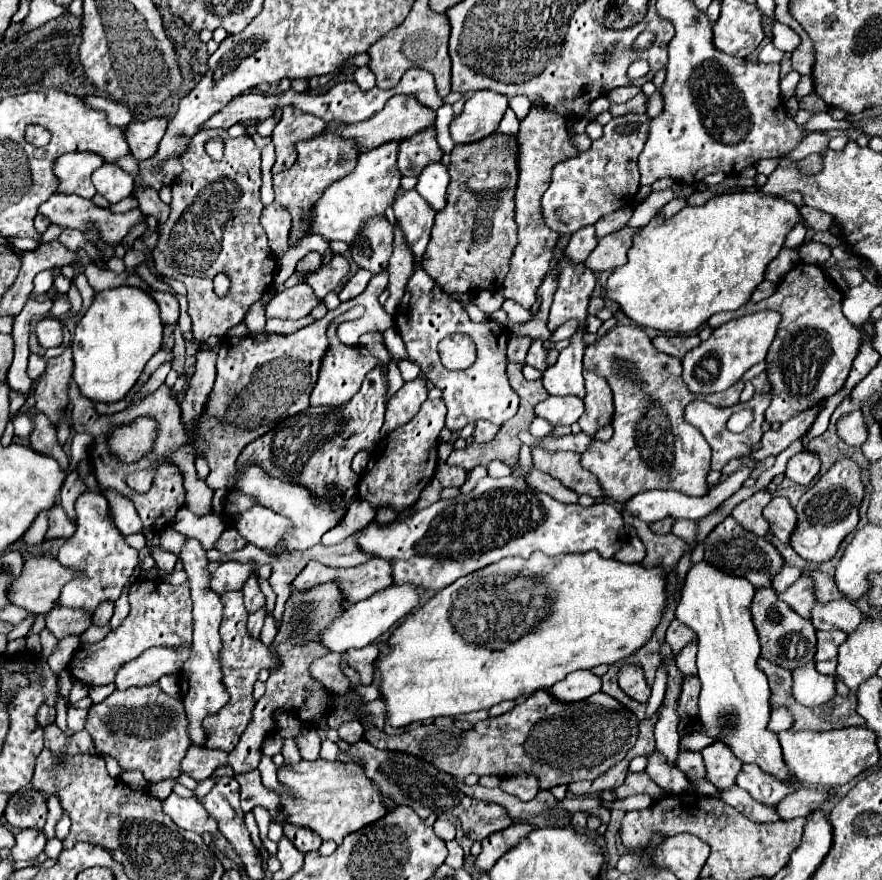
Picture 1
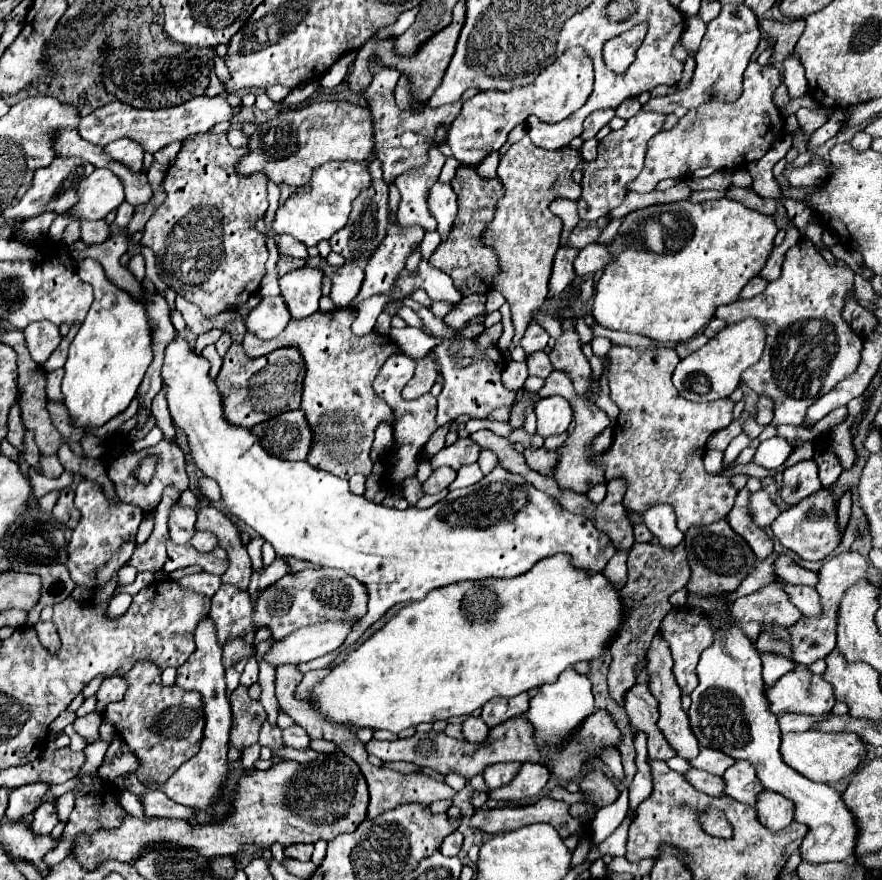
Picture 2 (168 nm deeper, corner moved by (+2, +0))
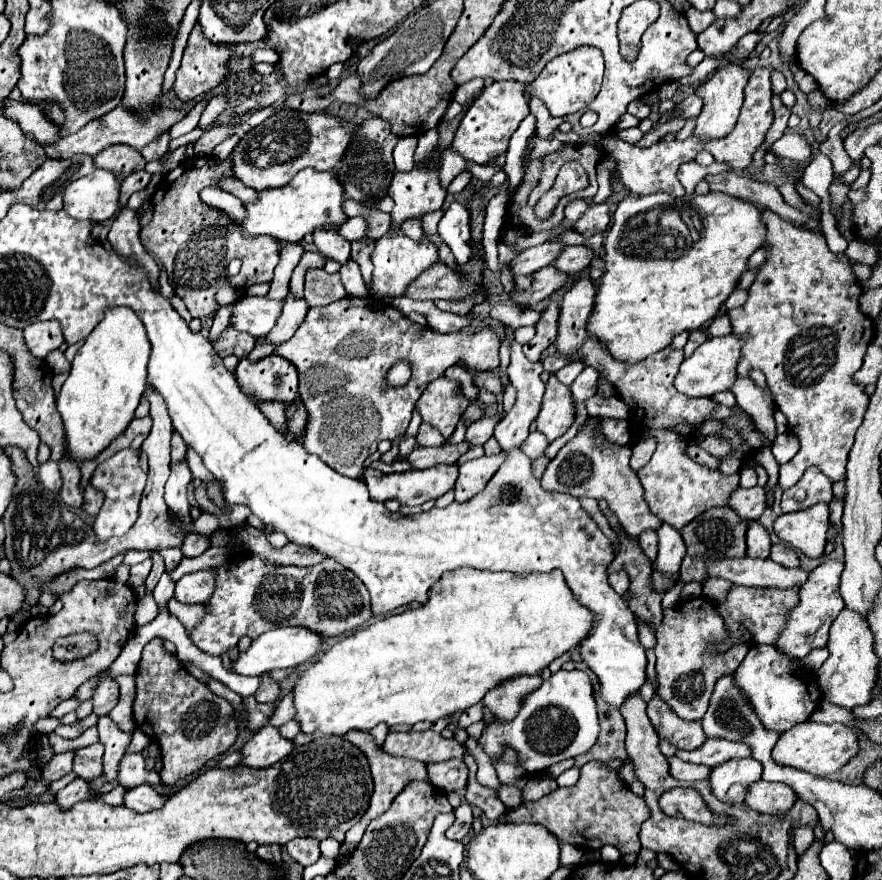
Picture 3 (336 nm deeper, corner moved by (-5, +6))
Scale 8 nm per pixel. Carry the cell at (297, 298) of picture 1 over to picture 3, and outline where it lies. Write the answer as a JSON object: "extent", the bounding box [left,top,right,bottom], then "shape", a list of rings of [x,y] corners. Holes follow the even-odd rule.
{"extent":[230,296,282,338],"shape":[[[244,296],[232,306],[230,326],[238,332],[248,332],[254,338],[266,336],[270,328],[274,328],[274,320],[278,320],[278,312],[282,312],[280,300],[270,298],[254,298]]]}

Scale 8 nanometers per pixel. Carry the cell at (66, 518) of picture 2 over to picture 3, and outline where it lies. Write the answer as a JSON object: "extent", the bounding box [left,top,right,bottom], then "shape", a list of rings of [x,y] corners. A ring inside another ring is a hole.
{"extent":[82,484,104,516],"shape":[[[88,484],[84,490],[84,500],[86,500],[86,504],[82,506],[82,510],[88,512],[90,516],[96,516],[104,504],[104,494],[98,488],[94,488],[92,484]]]}

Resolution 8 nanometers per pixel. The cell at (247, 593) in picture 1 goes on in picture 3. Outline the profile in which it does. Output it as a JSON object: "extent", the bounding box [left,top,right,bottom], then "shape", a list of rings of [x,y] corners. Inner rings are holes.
{"extent":[192,514,218,536],"shape":[[[200,514],[200,518],[194,522],[192,530],[202,536],[212,536],[218,530],[218,518],[212,514]]]}

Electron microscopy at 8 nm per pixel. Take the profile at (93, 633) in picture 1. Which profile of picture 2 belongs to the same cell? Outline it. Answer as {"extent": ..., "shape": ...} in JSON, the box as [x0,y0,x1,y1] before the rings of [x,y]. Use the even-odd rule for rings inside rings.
{"extent":[107,592,131,618],"shape":[[[119,592],[111,598],[109,606],[107,606],[107,618],[119,618],[125,614],[125,610],[129,608],[131,604],[131,594],[125,594],[125,592]]]}

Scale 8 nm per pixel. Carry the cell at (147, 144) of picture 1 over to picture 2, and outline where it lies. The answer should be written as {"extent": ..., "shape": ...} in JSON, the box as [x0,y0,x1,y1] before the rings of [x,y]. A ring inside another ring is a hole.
{"extent":[105,138,145,172],"shape":[[[119,138],[119,140],[111,142],[111,144],[107,144],[105,150],[111,154],[111,158],[123,162],[125,166],[129,166],[135,172],[139,172],[141,166],[143,166],[145,150],[143,150],[143,146],[139,142],[131,140],[131,138]]]}

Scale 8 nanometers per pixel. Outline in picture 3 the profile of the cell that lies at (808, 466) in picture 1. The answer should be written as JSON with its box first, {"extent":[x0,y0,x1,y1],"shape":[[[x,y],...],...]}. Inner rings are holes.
{"extent":[782,468,832,512],"shape":[[[808,468],[806,474],[794,488],[788,488],[782,496],[782,512],[798,512],[806,510],[818,502],[830,504],[832,500],[832,484],[818,472],[818,468]]]}

